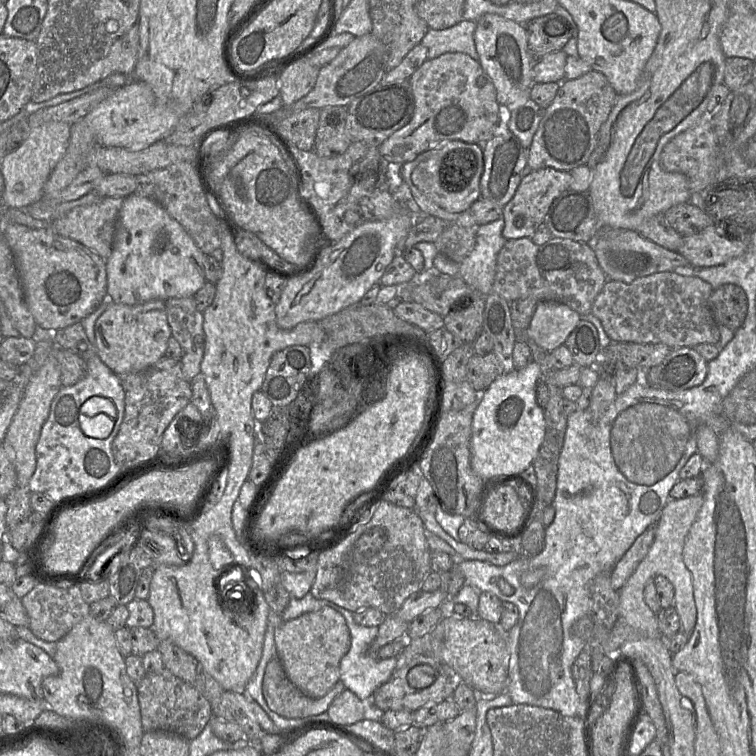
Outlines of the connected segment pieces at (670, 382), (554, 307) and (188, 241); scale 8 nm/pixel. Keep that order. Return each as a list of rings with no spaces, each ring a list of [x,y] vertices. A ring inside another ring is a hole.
[[[693,347],[671,349],[658,366],[646,372],[647,385],[670,391],[699,386],[706,378],[707,363]]]
[[[540,301],[527,330],[527,337],[544,350],[552,352],[565,345],[580,320],[581,315],[565,304]]]
[[[132,194],[119,211],[112,251],[106,260],[111,303],[136,305],[150,300],[194,296],[206,283],[204,254],[185,229],[150,198]]]

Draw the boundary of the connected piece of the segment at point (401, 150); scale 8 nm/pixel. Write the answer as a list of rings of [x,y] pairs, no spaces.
[[[449,52],[434,59],[427,59],[410,77],[415,109],[411,120],[395,131],[377,148],[379,160],[384,166],[388,163],[403,164],[413,160],[420,153],[440,145],[442,141],[462,141],[483,145],[498,133],[501,119],[501,106],[496,99],[496,90],[479,60],[467,54]]]

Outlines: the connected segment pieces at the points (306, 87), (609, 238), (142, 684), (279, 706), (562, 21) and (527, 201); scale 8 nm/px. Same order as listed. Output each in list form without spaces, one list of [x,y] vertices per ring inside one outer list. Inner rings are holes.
[[[303,58],[290,65],[278,78],[278,90],[283,107],[290,107],[315,86],[321,67]]]
[[[600,228],[587,244],[593,249],[599,266],[609,280],[632,282],[640,277],[659,272],[674,272],[677,267],[691,265],[679,253],[659,246],[633,230]]]
[[[166,668],[162,674],[146,673],[136,687],[142,727],[145,732],[165,730],[177,733],[191,741],[202,732],[213,716],[211,703],[195,685],[174,676]]]
[[[278,656],[267,663],[262,680],[262,692],[269,708],[289,719],[305,718],[327,712],[333,700],[343,690],[345,687],[338,680],[323,697],[306,696],[288,679]]]
[[[556,12],[532,19],[525,28],[528,50],[535,61],[562,50],[572,37],[568,21]]]
[[[553,168],[530,170],[522,178],[513,198],[503,206],[505,226],[503,237],[511,239],[531,238],[545,222],[546,215],[554,200],[569,189],[572,176],[569,171]]]

